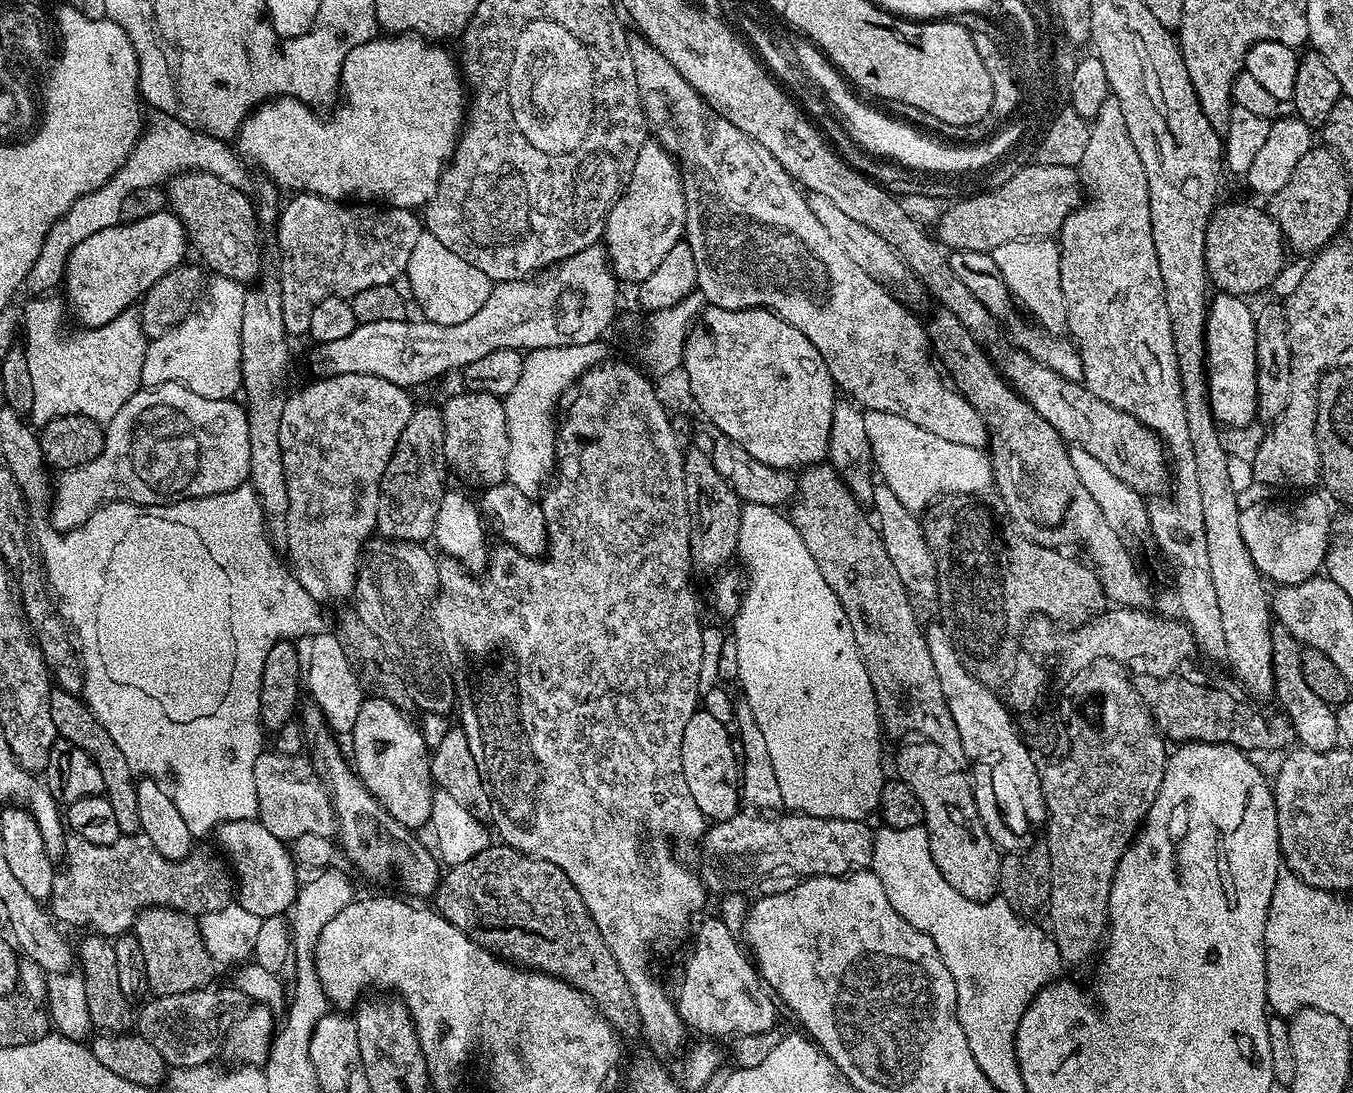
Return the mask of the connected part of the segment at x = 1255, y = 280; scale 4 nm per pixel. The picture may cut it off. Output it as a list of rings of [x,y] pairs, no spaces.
[[[1224,204],[1208,218],[1204,239],[1204,265],[1213,289],[1229,296],[1252,298],[1255,292],[1271,289],[1274,278],[1286,263],[1286,245],[1274,218],[1263,207]]]

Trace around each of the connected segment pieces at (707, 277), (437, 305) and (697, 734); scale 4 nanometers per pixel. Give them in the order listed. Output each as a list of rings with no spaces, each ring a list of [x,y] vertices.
[[[639,34],[629,35],[628,40],[634,74],[637,76],[637,88],[640,91],[641,106],[644,108],[644,116],[654,133],[655,143],[660,144],[676,159],[676,163],[680,165],[681,173],[683,173],[684,197],[686,198],[684,236],[690,250],[693,251],[694,262],[696,263],[696,288],[700,289],[702,294],[705,295],[707,303],[713,308],[721,308],[722,310],[764,308],[768,312],[773,312],[775,316],[780,316],[786,322],[790,322],[790,326],[802,330],[802,334],[806,334],[806,338],[810,342],[814,342],[818,354],[822,354],[822,358],[830,370],[832,381],[836,383],[837,389],[843,395],[845,392],[849,396],[847,399],[853,405],[868,412],[885,412],[886,414],[894,414],[898,418],[906,418],[906,422],[914,422],[914,426],[918,426],[930,434],[938,434],[938,438],[946,438],[946,442],[954,442],[958,446],[983,449],[989,443],[988,426],[980,416],[980,412],[966,397],[960,395],[955,387],[949,386],[947,383],[944,385],[940,381],[941,373],[930,355],[928,333],[925,325],[916,321],[916,316],[912,313],[915,311],[905,307],[883,284],[880,284],[874,278],[870,278],[870,274],[866,274],[866,270],[862,270],[862,266],[856,265],[850,259],[850,254],[846,254],[846,250],[842,250],[842,246],[838,246],[838,242],[834,242],[834,238],[830,238],[826,226],[822,226],[822,222],[818,222],[818,218],[814,218],[805,193],[801,191],[796,181],[792,179],[792,176],[786,172],[784,167],[779,164],[778,159],[770,154],[770,150],[766,150],[766,147],[760,145],[754,138],[747,136],[738,126],[731,124],[725,116],[721,116],[719,111],[713,108],[704,97],[696,93],[694,86],[690,86],[690,82],[686,82],[686,78],[682,78],[682,74],[678,74],[678,70],[674,70],[671,62],[651,42]]]
[[[427,230],[421,231],[418,246],[414,246],[414,254],[410,254],[410,262],[406,271],[413,287],[412,300],[420,307],[419,315],[423,319],[442,326],[454,326],[458,322],[466,322],[466,318],[478,314],[478,310],[482,310],[482,302],[486,302],[486,298],[490,298],[494,283],[486,274],[482,274],[482,270],[478,270],[478,266],[470,266],[470,262],[466,262],[466,258],[454,254],[454,250],[446,250],[446,246],[442,246],[442,242],[438,242],[438,238],[434,238]]]
[[[697,710],[690,722],[686,722],[682,738],[682,770],[686,774],[686,786],[690,786],[694,802],[698,802],[698,810],[702,810],[702,814],[712,822],[735,816],[742,808],[738,752],[733,737],[732,740],[728,737],[728,731],[729,725],[718,722],[718,718],[709,712]]]

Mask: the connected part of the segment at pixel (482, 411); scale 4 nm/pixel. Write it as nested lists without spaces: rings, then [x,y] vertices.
[[[460,390],[457,396],[450,397],[445,404],[442,404],[442,411],[444,413],[444,460],[447,467],[448,464],[452,467],[453,474],[468,484],[477,484],[480,490],[504,482],[510,472],[510,437],[503,399],[485,392]]]

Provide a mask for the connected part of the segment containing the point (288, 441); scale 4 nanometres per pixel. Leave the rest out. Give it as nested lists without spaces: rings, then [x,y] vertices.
[[[342,374],[327,378],[313,379],[313,384],[305,386],[301,392],[290,395],[284,401],[282,422],[278,430],[278,442],[282,446],[282,470],[286,474],[286,494],[290,494],[290,510],[288,511],[288,542],[286,545],[286,560],[290,571],[298,583],[308,591],[310,598],[318,602],[324,600],[344,600],[348,595],[355,593],[358,588],[358,577],[362,563],[362,553],[366,545],[376,532],[376,519],[378,518],[378,494],[382,474],[386,474],[386,466],[394,454],[394,446],[398,446],[398,438],[402,438],[402,430],[406,430],[406,422],[410,422],[414,411],[414,403],[410,397],[409,389],[400,388],[394,382],[386,382],[386,378],[378,378],[370,374]]]

